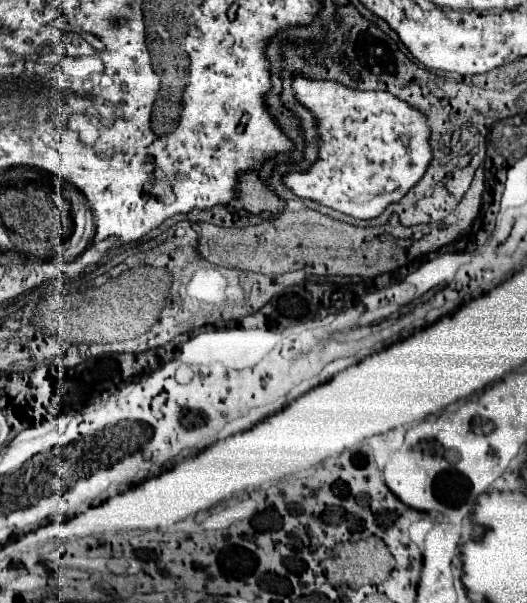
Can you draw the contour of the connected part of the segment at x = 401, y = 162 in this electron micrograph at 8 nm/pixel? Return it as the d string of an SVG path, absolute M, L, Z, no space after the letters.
M300 74L292 76L292 90L296 100L308 108L316 120L318 128L318 158L308 170L288 172L282 176L284 188L288 188L298 198L314 200L336 212L358 220L378 218L388 204L400 202L400 198L416 186L424 176L428 164L432 162L430 148L430 126L424 112L410 106L408 102L396 98L390 92L364 92L352 90L330 80L310 80Z

